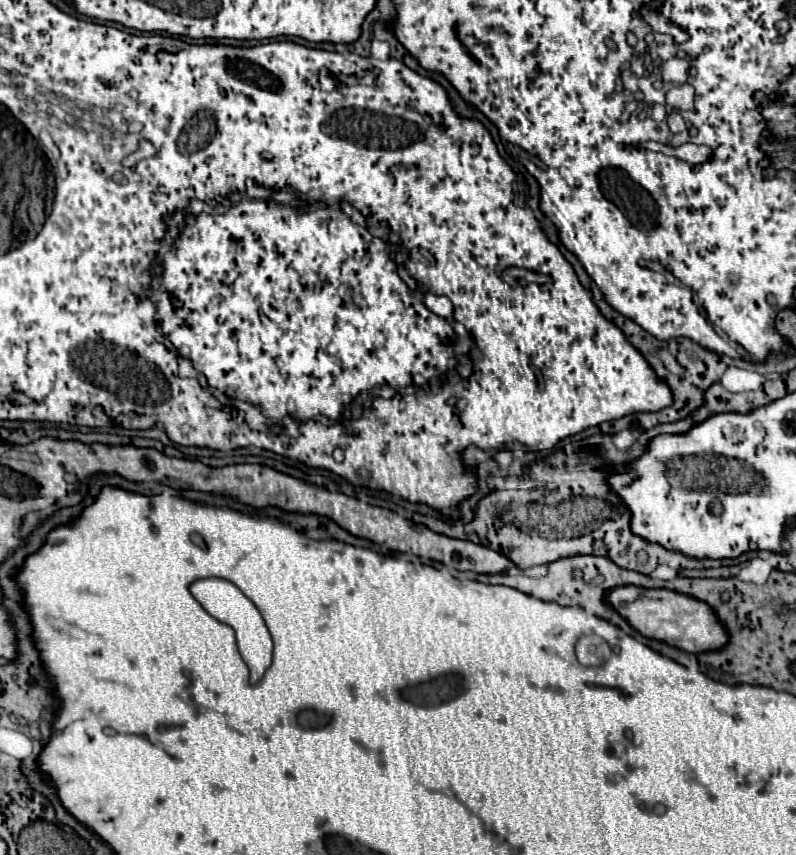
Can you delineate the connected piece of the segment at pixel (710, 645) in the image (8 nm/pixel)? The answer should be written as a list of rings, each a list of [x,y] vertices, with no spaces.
[[[620,585],[616,589],[608,589],[608,597],[604,597],[604,601],[640,635],[668,643],[676,649],[702,653],[720,649],[726,643],[726,631],[718,623],[714,611],[704,601],[698,601],[694,597],[670,589],[640,589],[636,585]]]

